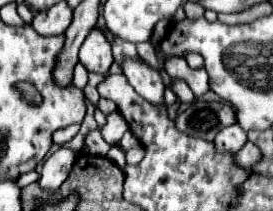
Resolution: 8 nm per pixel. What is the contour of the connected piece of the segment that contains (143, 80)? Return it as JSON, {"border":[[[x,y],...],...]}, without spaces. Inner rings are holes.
{"border":[[[125,57],[121,71],[125,73],[125,77],[129,79],[129,83],[135,87],[135,91],[145,97],[151,105],[163,105],[163,91],[165,91],[165,83],[159,75],[157,69],[149,67],[145,61],[141,59],[129,59]]]}

